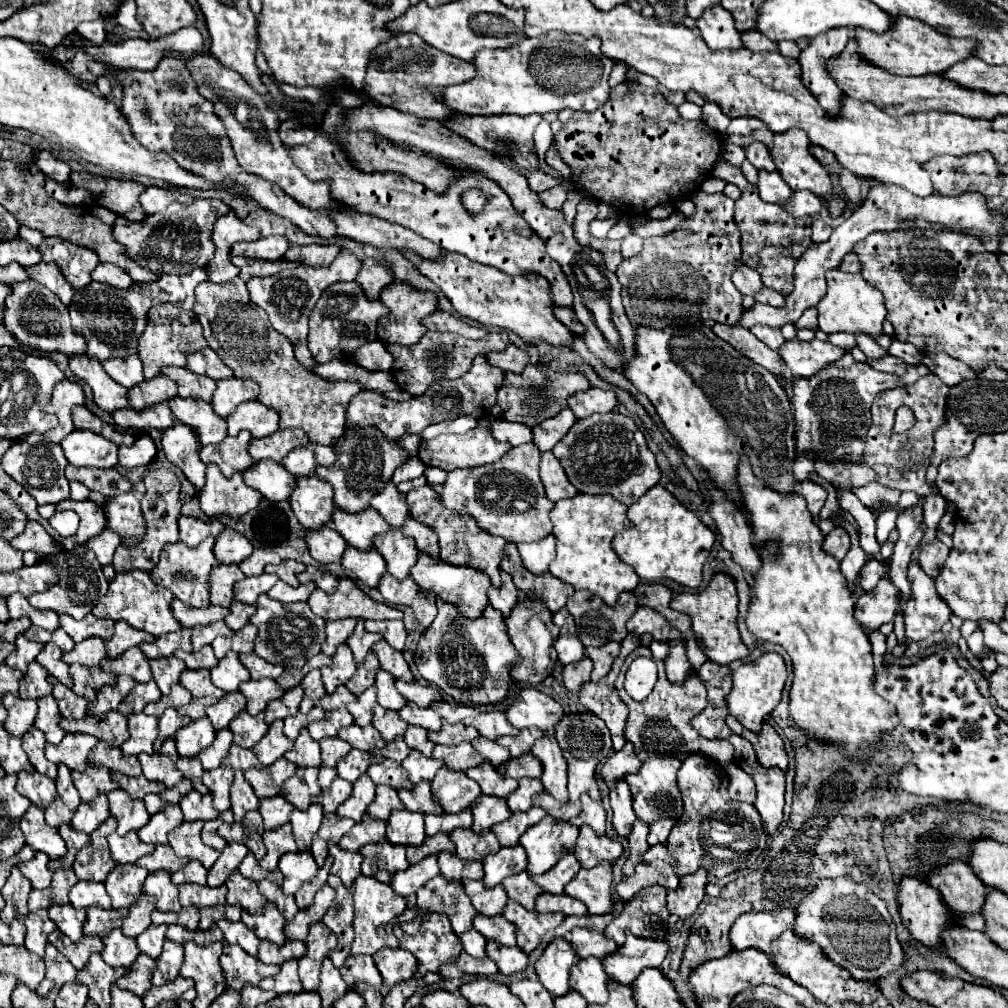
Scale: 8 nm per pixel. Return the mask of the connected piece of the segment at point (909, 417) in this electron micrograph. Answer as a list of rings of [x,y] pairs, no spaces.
[[[906,406],[899,407],[895,414],[893,432],[895,432],[895,434],[905,432],[905,430],[909,430],[913,424],[915,424],[915,420],[913,420],[913,412],[911,409]]]

